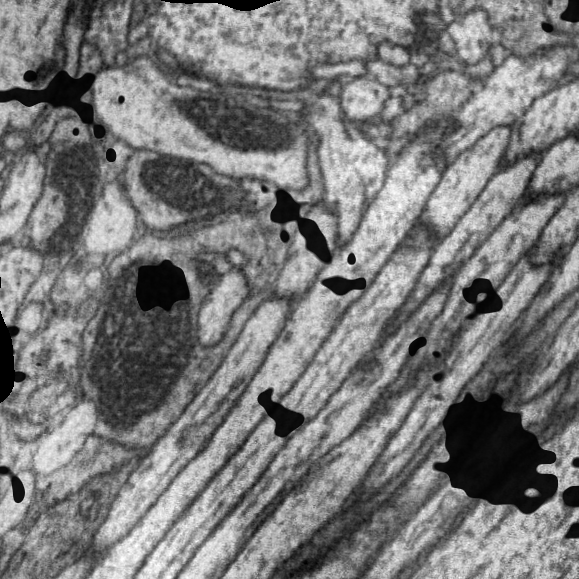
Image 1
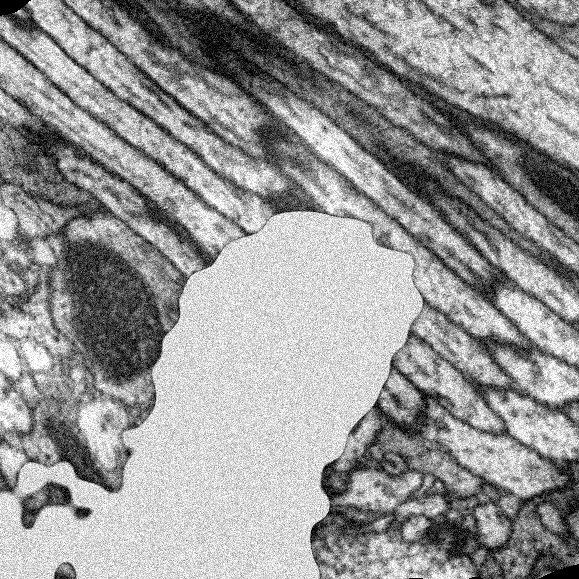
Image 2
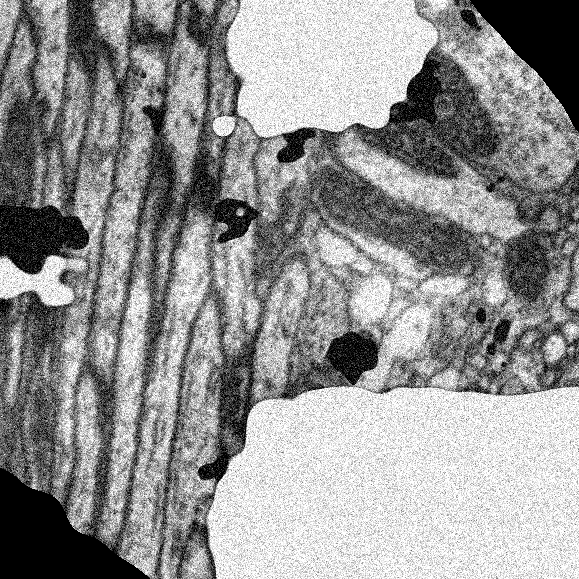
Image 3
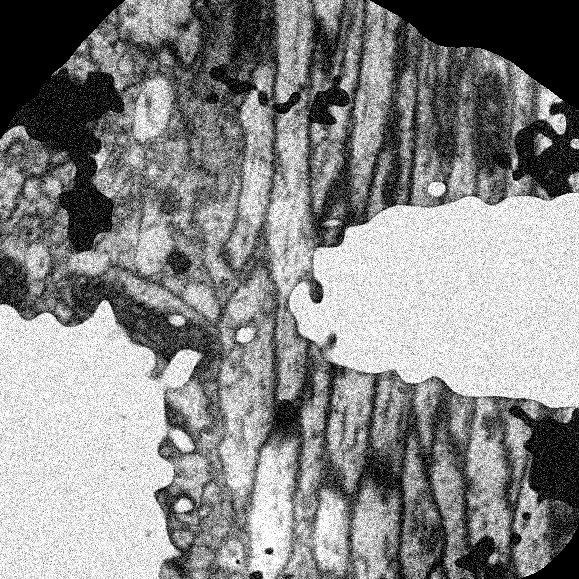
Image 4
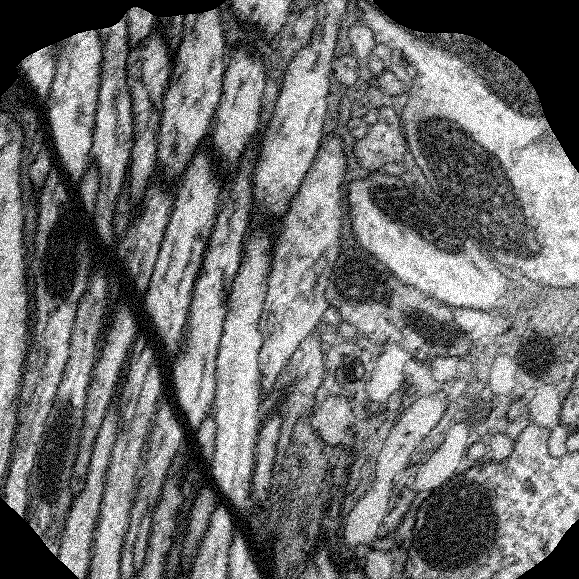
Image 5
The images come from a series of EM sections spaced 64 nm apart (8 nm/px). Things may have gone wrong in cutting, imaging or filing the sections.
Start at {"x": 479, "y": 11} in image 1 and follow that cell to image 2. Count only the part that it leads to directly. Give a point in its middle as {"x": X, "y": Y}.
{"x": 494, "y": 528}

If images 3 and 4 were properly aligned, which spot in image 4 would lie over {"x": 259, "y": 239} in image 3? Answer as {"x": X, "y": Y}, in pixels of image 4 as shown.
{"x": 271, "y": 303}

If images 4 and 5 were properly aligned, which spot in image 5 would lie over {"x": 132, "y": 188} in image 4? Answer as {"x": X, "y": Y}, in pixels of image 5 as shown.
{"x": 392, "y": 447}

